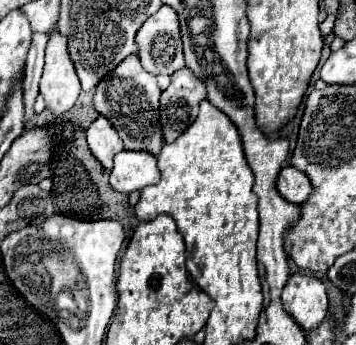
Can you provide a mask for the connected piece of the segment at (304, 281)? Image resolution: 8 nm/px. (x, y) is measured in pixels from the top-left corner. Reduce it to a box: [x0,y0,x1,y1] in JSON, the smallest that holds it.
[283,273,327,329]

